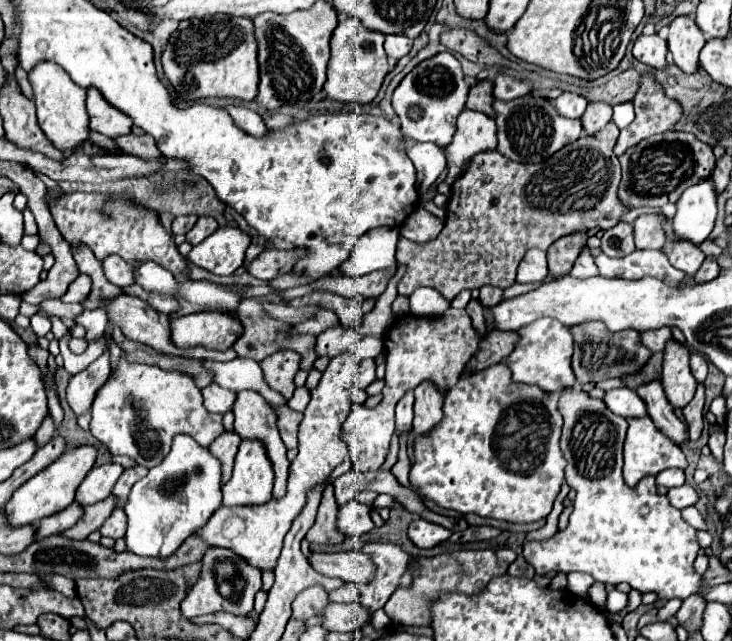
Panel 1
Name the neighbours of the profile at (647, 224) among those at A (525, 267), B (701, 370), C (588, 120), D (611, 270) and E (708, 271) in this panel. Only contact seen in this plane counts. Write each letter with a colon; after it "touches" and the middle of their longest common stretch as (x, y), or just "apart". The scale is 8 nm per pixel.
A: apart
B: apart
C: apart
D: touches (649, 249)
E: apart

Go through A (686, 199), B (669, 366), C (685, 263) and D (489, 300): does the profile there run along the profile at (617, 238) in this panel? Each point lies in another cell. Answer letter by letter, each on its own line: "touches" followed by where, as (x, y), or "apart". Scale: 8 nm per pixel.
A: apart
B: apart
C: apart
D: apart

